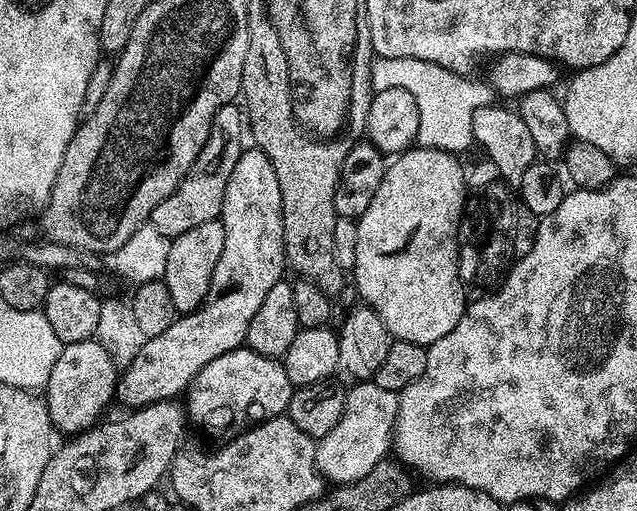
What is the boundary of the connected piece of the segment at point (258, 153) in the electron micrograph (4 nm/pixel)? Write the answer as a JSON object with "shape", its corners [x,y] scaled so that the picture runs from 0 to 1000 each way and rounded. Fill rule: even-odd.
{"shape":[[[388,290],[377,303],[370,327],[364,327],[364,342],[352,374],[345,431],[352,444],[352,491],[345,491],[345,515],[339,515],[339,530],[333,530],[333,554],[327,562],[320,593],[305,613],[284,614],[270,632],[270,640],[257,648],[257,656],[229,661],[214,703],[207,703],[207,710],[196,716],[190,732],[188,751],[182,761],[187,787],[199,785],[204,796],[221,796],[278,779],[278,769],[290,771],[298,748],[308,734],[314,734],[314,726],[320,726],[320,718],[327,718],[327,710],[345,703],[349,695],[358,695],[358,687],[381,681],[389,656],[389,632],[396,632],[408,593],[414,593],[414,577],[421,577],[427,554],[444,548],[443,524],[447,528],[452,513],[446,483],[440,358],[433,358],[433,335],[411,292]]]}

